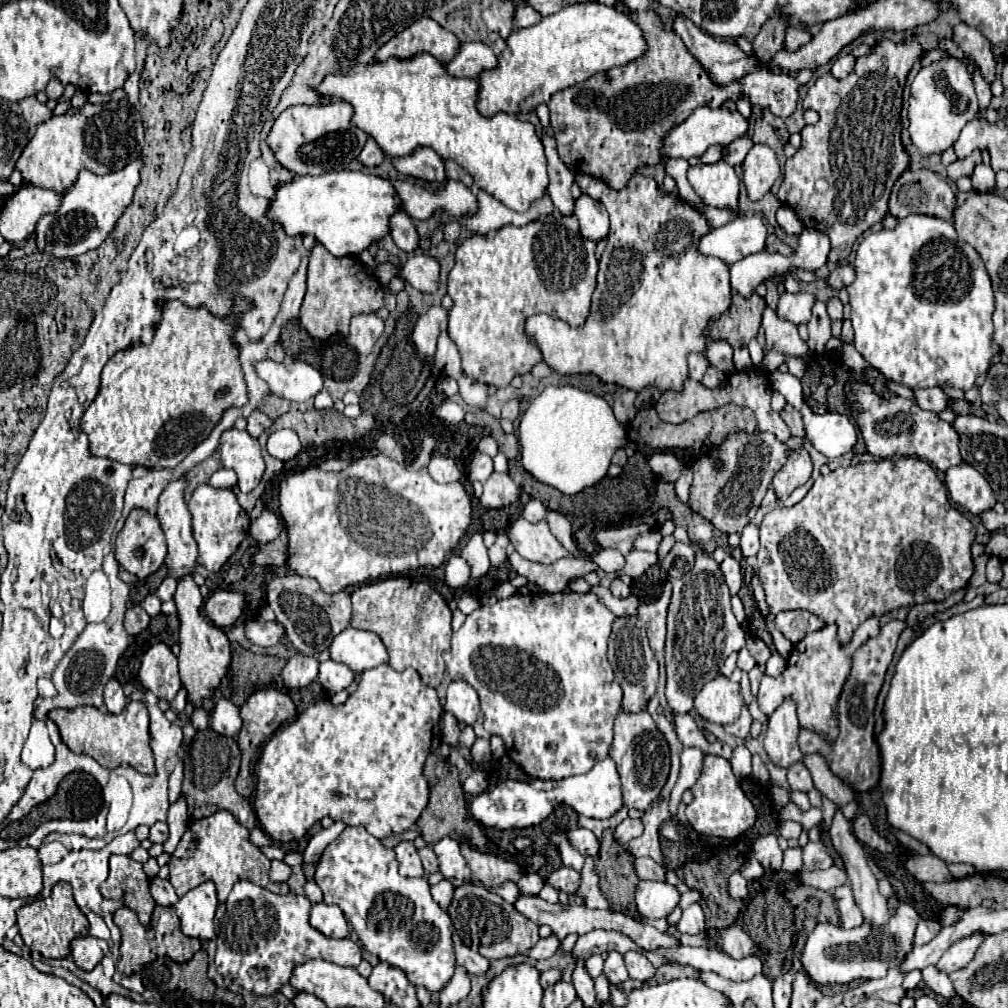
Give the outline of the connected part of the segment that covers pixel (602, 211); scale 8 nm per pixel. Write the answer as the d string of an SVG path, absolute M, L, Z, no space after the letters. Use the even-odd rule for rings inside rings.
M581 195L575 201L575 217L581 225L581 235L591 241L601 241L609 233L609 215L601 201L595 201L587 195Z

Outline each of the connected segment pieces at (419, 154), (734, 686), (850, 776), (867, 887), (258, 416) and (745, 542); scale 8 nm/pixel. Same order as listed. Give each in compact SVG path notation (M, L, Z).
M417 147L413 153L405 157L393 157L391 163L399 173L413 175L425 181L443 183L447 179L443 169L443 159L429 147Z
M723 675L709 681L699 691L699 697L695 697L695 711L699 717L719 725L733 723L739 717L743 705L745 703L739 683L733 683Z
M897 619L883 625L879 637L867 641L853 655L853 669L851 669L849 679L845 681L841 701L839 701L839 727L841 727L841 733L839 733L835 745L827 745L815 731L809 731L809 729L799 731L797 743L799 743L801 753L821 753L825 757L827 765L831 767L831 771L843 783L853 787L855 791L869 791L871 787L877 785L879 775L881 775L879 747L877 747L877 743L873 739L873 709L875 709L875 701L877 701L877 695L881 691L885 673L887 673L887 667L889 667L889 663L893 659L897 639L899 639L903 629L905 629L905 623L897 621Z
M837 807L837 811L835 811L835 817L833 817L833 825L831 825L831 829L829 829L829 835L831 835L833 847L837 849L837 853L841 855L841 859L843 859L843 863L845 863L845 871L847 871L847 875L849 875L849 883L851 883L851 887L853 887L855 901L857 901L857 905L861 907L865 921L869 921L871 925L883 925L883 921L887 921L887 917L889 917L887 899L879 895L879 891L877 891L877 879L875 879L875 875L871 873L871 869L869 869L869 865L867 865L865 851L863 851L861 843L857 841L857 837L855 837L853 831L851 831L851 821L843 817L841 807Z
M255 409L249 419L247 419L247 431L251 437L259 437L263 431L267 431L273 425L273 419L269 419L265 413L261 413L259 409Z
M747 525L741 533L741 545L739 547L741 547L741 553L745 559L757 555L757 551L759 551L759 527Z

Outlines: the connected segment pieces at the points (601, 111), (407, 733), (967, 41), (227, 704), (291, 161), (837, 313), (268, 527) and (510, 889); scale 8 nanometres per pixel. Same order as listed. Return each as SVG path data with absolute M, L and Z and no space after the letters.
M629 9L627 13L639 21L649 43L647 53L639 61L597 73L579 85L557 91L547 103L559 157L571 171L593 175L619 191L639 167L661 163L665 135L701 105L717 109L729 97L737 101L739 95L745 95L753 105L769 107L777 117L789 117L795 111L801 85L791 73L781 69L757 69L747 73L741 81L719 89L687 51L681 37L661 27L657 13L637 13Z
M389 663L363 671L357 691L349 695L345 705L311 703L293 723L277 729L263 747L253 801L261 827L273 841L281 843L301 839L325 815L347 825L363 825L379 839L409 829L429 801L423 763L431 753L433 731L437 731L441 715L443 707L435 689L425 685L415 669L395 671Z
M959 23L959 25L953 27L953 41L963 51L965 57L975 61L975 65L981 69L983 79L993 83L993 79L995 79L995 59L993 59L991 43L977 29L971 29L965 23Z
M223 697L217 699L215 709L211 711L211 727L225 737L237 737L243 727L239 707Z
M331 101L327 105L297 105L285 109L273 123L269 147L279 163L295 175L321 175L341 171L343 165L359 157L369 135L351 123L353 107L347 101Z
M833 297L827 301L827 311L829 311L829 317L831 321L835 319L843 319L843 303L839 297Z
M263 509L261 515L257 519L251 521L251 529L249 529L251 537L257 539L259 543L269 543L273 539L277 539L277 535L281 533L281 525L279 519L275 517L275 513Z
M507 883L507 885L501 885L499 889L489 889L489 891L499 893L499 895L501 895L505 901L509 901L509 903L515 903L515 901L519 899L519 889L517 889L515 883Z

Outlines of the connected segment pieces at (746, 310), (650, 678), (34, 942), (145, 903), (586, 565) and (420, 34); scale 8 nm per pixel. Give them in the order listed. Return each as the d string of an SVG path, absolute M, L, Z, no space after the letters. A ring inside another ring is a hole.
M733 291L733 305L719 321L713 323L711 339L725 339L731 347L747 347L761 327L765 299L753 293L749 299Z
M619 617L613 623L607 657L609 657L609 663L611 663L613 671L615 671L615 681L623 689L621 709L625 713L639 713L639 711L643 711L647 707L649 699L655 695L659 669L657 669L655 655L649 649L649 643L647 643L645 625L637 617Z
M57 883L51 891L49 899L37 899L31 905L25 905L17 911L17 925L19 933L25 941L25 945L31 951L41 953L47 959L65 959L71 953L71 941L75 937L87 937L89 933L89 921L73 901L71 885L69 883Z
M111 855L109 879L101 885L105 899L121 901L125 907L137 913L139 921L149 929L155 899L149 893L149 877L143 865L125 855Z
M511 553L509 563L519 575L527 577L531 583L541 585L549 593L557 593L557 591L565 589L565 585L575 577L583 577L591 571L597 571L597 565L593 561L575 559L573 555L563 557L551 565L541 565L541 563L523 559L519 553Z
M421 17L415 21L409 29L395 35L389 43L385 43L377 55L375 61L387 61L389 57L395 59L409 59L417 53L431 53L439 63L449 63L457 55L461 47L461 41L455 37L455 33L443 29L437 21L429 17Z

